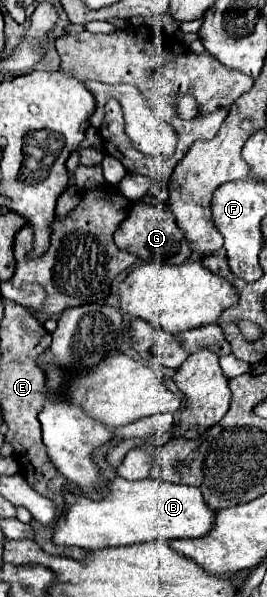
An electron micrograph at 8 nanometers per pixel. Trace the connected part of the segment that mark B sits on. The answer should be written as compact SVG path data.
M115 477L109 483L109 495L105 499L89 499L85 495L71 495L71 493L65 499L71 505L67 505L67 511L59 517L59 523L55 527L53 541L57 545L105 549L105 547L135 545L135 543L147 543L147 541L175 541L175 539L187 539L187 537L203 537L203 533L209 533L211 525L215 523L215 511L211 511L211 507L203 501L203 495L197 487L165 483L157 479L127 481L123 477Z

